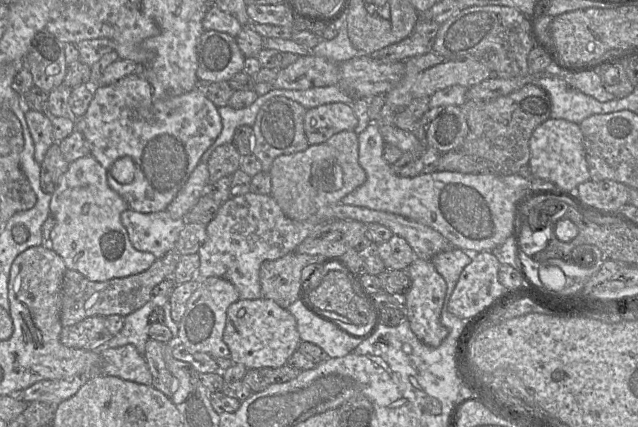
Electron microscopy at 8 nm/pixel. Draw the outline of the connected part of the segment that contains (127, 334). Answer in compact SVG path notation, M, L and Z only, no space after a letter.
M170 296L152 297L144 306L125 316L122 330L104 346L106 348L118 348L132 344L139 354L144 356L146 343L149 340L149 315L156 307L163 307L168 299L170 300Z

